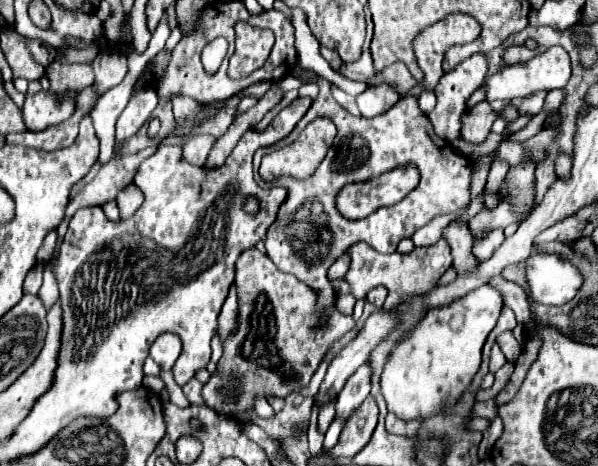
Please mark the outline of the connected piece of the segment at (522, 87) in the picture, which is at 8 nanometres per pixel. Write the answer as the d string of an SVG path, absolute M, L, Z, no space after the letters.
M552 46L548 50L544 50L542 54L534 56L532 60L524 62L524 64L514 64L514 66L506 66L502 72L494 74L492 78L486 80L486 98L488 100L504 100L510 102L514 98L522 98L528 94L534 94L538 90L550 92L550 90L558 90L564 88L566 82L570 78L570 56L562 46Z

